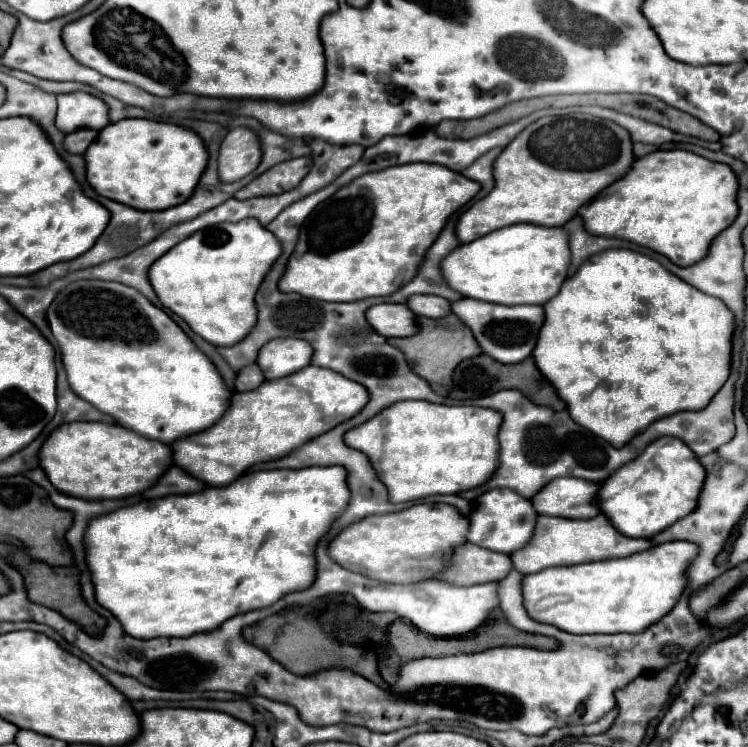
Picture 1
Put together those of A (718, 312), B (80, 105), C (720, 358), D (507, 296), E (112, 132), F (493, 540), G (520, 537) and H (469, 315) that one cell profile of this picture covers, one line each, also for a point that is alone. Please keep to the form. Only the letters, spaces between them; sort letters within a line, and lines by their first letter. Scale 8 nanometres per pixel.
A C
B
D
E
F G
H

